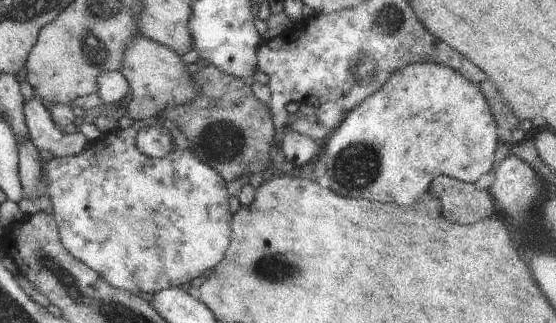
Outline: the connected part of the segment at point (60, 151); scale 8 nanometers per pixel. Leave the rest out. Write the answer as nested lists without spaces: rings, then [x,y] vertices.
[[[40,97],[25,100],[23,113],[29,132],[29,139],[39,150],[48,150],[53,158],[82,154],[88,142],[82,133],[66,134],[54,124],[51,114]]]

